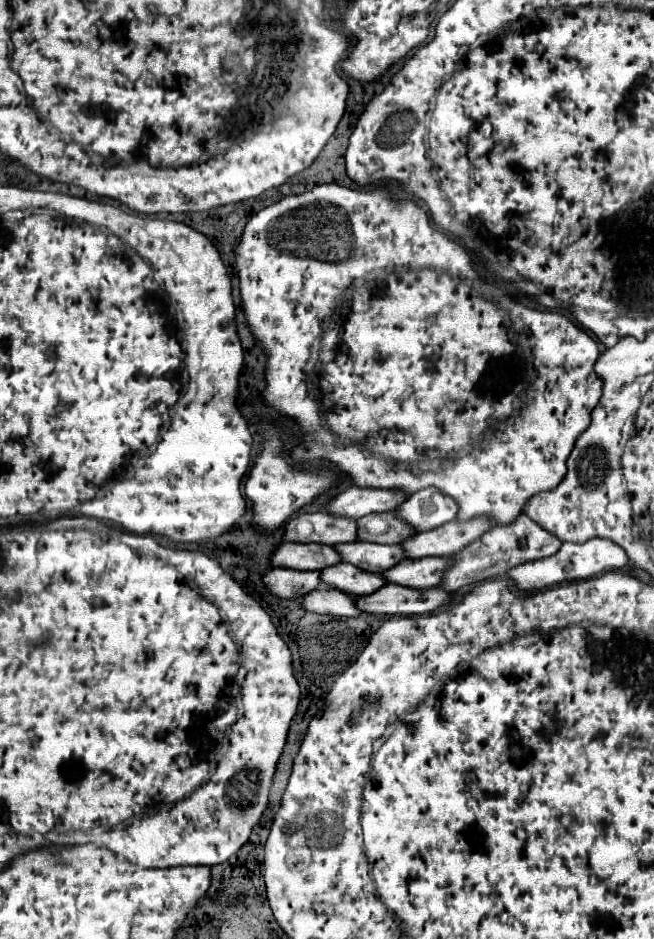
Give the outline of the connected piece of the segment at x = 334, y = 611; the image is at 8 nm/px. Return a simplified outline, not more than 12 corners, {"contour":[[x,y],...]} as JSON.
{"contour":[[333,588],[303,596],[303,608],[337,618],[361,616],[357,596]]}

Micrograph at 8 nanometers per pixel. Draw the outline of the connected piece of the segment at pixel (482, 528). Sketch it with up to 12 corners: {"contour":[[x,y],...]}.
{"contour":[[483,518],[447,522],[405,540],[409,558],[453,556],[489,530]]}

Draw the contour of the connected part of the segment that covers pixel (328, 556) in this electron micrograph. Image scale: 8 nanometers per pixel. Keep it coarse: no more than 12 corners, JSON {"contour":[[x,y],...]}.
{"contour":[[283,542],[271,564],[323,570],[341,562],[329,544]]}

